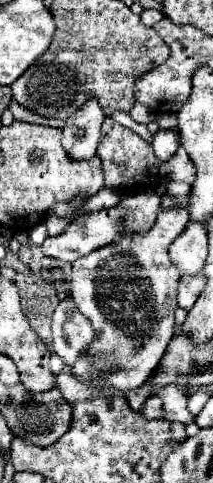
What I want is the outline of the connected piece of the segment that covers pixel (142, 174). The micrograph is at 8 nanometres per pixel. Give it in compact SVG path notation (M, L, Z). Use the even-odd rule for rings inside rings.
M106 118L102 124L102 138L100 138L96 156L102 160L106 186L124 188L124 192L138 192L142 188L154 190L162 180L194 182L194 164L190 162L190 156L186 154L186 150L178 148L178 152L174 154L174 158L170 162L160 162L154 156L152 146L144 138L140 138L136 132L120 126L112 118Z

